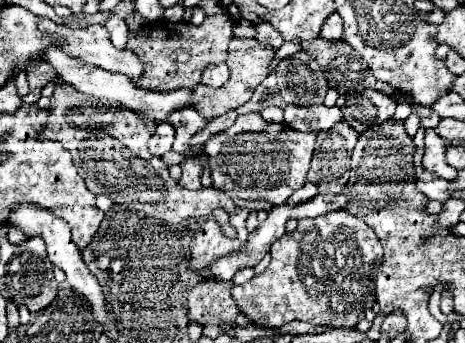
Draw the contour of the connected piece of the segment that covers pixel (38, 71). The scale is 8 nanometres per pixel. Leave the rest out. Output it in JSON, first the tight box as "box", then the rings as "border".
{"box":[21,60,55,106],"border":[[[29,60],[25,70],[27,70],[27,80],[29,80],[29,94],[22,98],[21,106],[35,104],[41,98],[41,88],[51,78],[55,78],[55,70],[43,60]]]}

